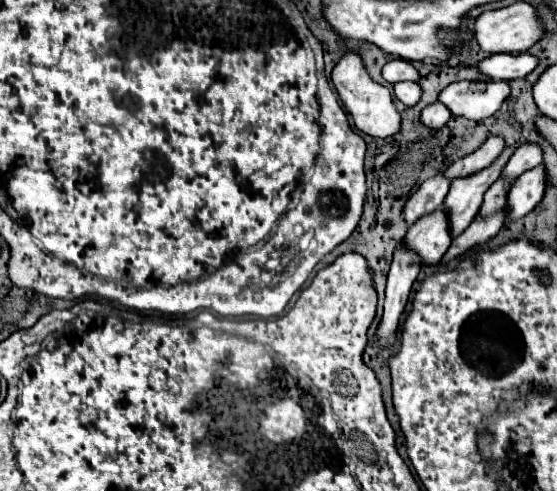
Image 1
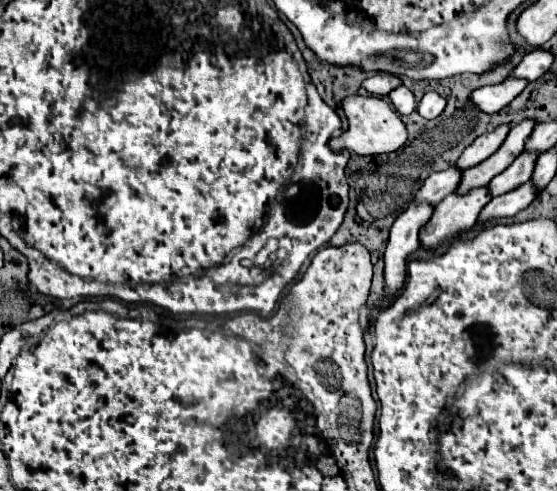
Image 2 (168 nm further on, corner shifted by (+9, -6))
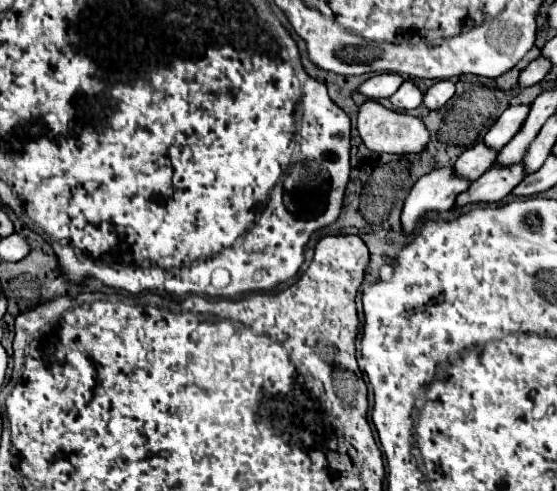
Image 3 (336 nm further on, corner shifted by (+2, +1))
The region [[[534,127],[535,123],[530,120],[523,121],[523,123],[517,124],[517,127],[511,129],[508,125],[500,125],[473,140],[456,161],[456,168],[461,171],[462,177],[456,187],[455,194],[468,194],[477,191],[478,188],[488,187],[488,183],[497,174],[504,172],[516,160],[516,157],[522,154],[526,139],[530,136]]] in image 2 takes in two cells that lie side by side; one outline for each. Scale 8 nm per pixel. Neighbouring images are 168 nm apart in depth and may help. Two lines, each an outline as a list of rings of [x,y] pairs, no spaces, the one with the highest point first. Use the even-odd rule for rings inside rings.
[[[528,120],[511,128],[502,146],[492,156],[473,168],[461,171],[462,177],[456,187],[455,194],[468,194],[477,191],[478,188],[488,187],[488,183],[497,174],[504,172],[516,160],[516,157],[522,154],[526,139],[534,127],[535,123]]]
[[[500,125],[481,134],[463,150],[462,155],[456,161],[458,171],[466,171],[485,161],[492,156],[508,137],[510,128],[508,125]]]

